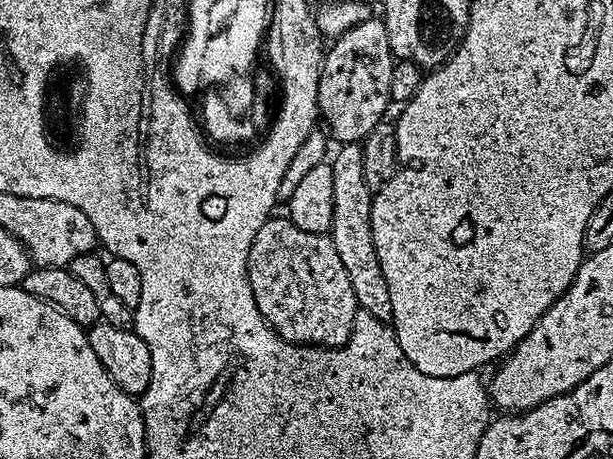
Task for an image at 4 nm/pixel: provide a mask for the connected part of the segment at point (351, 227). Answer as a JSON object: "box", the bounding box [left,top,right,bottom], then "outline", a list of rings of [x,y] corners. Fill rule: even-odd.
{"box":[329,142,392,323],"outline":[[[347,142],[337,147],[338,151],[333,151],[332,161],[330,167],[332,168],[332,224],[330,225],[329,237],[334,241],[334,247],[336,253],[340,255],[341,262],[344,263],[344,272],[348,272],[348,280],[352,280],[352,292],[356,296],[358,301],[359,311],[363,314],[371,314],[376,316],[376,320],[389,323],[392,319],[392,295],[388,292],[388,284],[384,280],[384,272],[380,272],[380,260],[376,256],[376,248],[374,247],[374,241],[372,240],[372,224],[370,223],[370,213],[372,212],[372,204],[370,203],[372,192],[368,188],[368,184],[364,184],[364,162],[362,160],[362,148],[357,142]]]}

